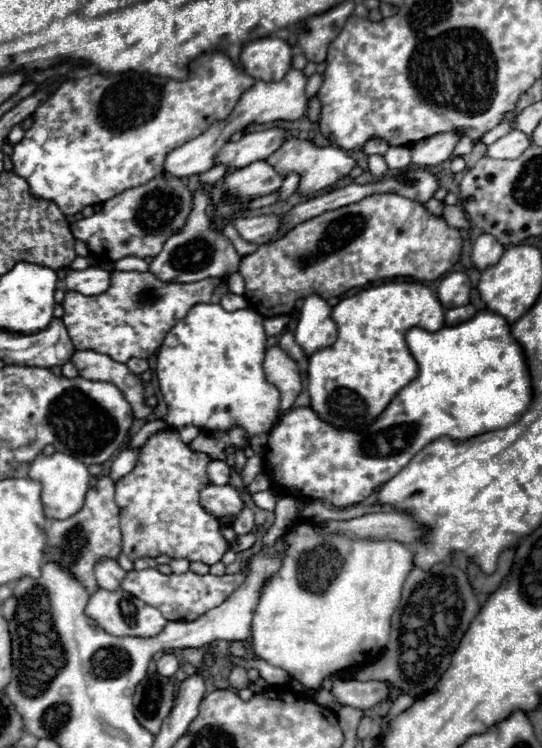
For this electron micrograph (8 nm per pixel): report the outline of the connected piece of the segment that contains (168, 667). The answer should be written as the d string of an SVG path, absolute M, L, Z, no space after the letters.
M164 654L160 660L158 660L158 674L162 674L162 676L174 676L174 672L178 670L178 666L180 666L180 662L178 662L178 658L174 656L174 654Z

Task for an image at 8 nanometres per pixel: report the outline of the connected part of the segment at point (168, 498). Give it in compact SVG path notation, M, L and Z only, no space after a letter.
M166 428L148 438L148 442L138 448L138 462L134 470L116 482L116 504L120 506L120 530L122 530L122 552L130 558L156 558L166 554L170 558L186 558L190 562L204 562L208 566L222 560L224 552L230 550L228 540L222 536L222 524L204 512L200 506L200 488L210 484L208 464L210 458L204 452L192 450L178 434L176 428Z

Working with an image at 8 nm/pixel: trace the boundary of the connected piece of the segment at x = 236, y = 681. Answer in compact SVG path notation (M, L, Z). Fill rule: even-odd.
M234 666L234 668L232 668L232 672L230 672L230 676L228 676L228 682L230 682L230 686L234 686L236 690L242 690L242 688L248 688L248 686L250 686L250 680L248 680L248 676L246 676L246 670L240 668L240 666Z

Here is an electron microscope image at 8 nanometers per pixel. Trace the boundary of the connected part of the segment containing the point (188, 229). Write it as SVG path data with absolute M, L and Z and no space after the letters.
M198 190L194 194L194 208L184 224L184 228L176 234L172 234L162 252L150 262L150 272L154 272L164 282L196 282L204 278L220 278L230 276L238 270L240 256L236 254L232 242L212 226L212 222L206 218L206 206L208 206L208 194L204 190Z

